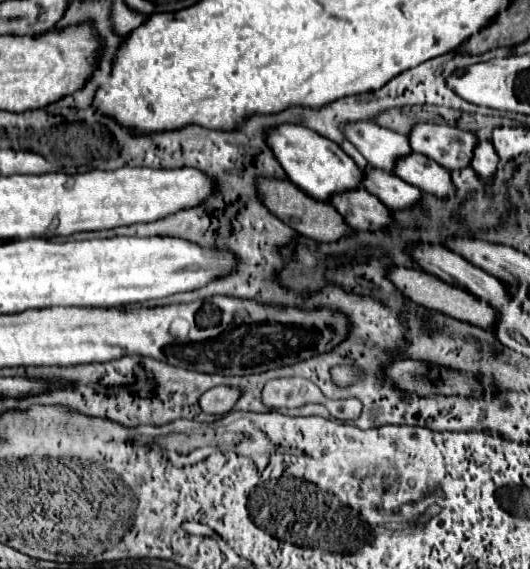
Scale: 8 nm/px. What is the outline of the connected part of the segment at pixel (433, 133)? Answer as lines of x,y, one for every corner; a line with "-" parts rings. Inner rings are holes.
415,124
409,132
413,152
425,154
447,170
465,168
473,158
473,148
481,140
473,132
441,124

